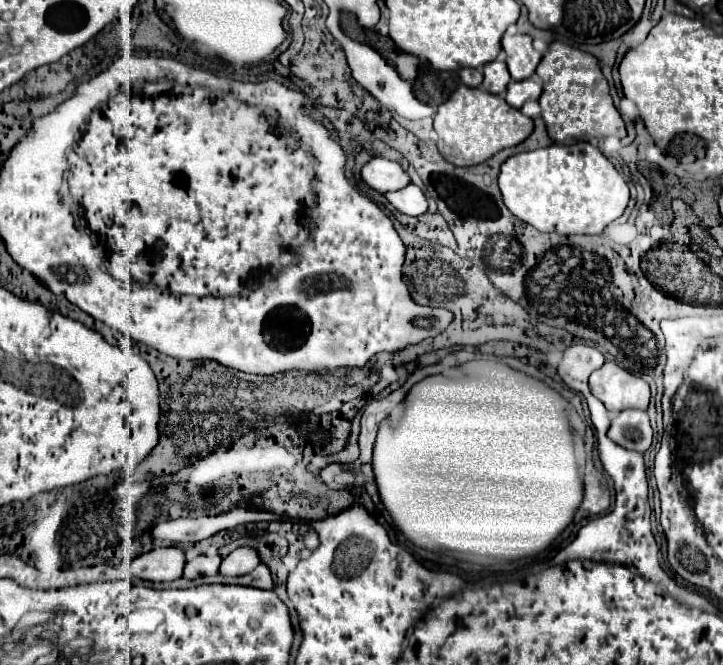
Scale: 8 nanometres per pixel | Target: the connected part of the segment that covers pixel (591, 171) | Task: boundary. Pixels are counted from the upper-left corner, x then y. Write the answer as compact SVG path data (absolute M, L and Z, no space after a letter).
M575 143L569 147L551 145L545 149L535 149L529 153L517 153L501 165L499 189L509 211L521 221L533 225L545 233L559 235L601 235L603 229L623 215L629 203L629 187L625 179L617 173L611 161L591 143Z

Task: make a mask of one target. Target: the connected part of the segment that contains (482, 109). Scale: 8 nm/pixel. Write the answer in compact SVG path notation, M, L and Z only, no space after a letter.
M457 87L453 95L439 105L435 115L435 131L439 135L437 149L445 161L465 167L487 161L505 147L519 145L533 133L533 121L513 109L505 99L481 91L477 87Z

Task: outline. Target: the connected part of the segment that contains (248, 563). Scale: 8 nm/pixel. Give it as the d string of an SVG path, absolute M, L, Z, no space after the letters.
M239 547L233 553L229 553L219 567L221 575L229 575L229 577L237 577L237 575L245 575L251 573L257 565L259 565L259 557L257 553L253 553L253 549L249 547Z

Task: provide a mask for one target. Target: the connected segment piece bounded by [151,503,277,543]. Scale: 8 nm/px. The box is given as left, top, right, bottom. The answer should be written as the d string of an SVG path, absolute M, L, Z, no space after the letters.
M241 503L237 509L215 517L175 519L175 521L159 523L157 527L153 527L151 537L169 543L199 543L223 529L231 529L241 523L259 523L259 521L275 521L275 519L277 517L273 513L253 511L247 507L247 503Z

